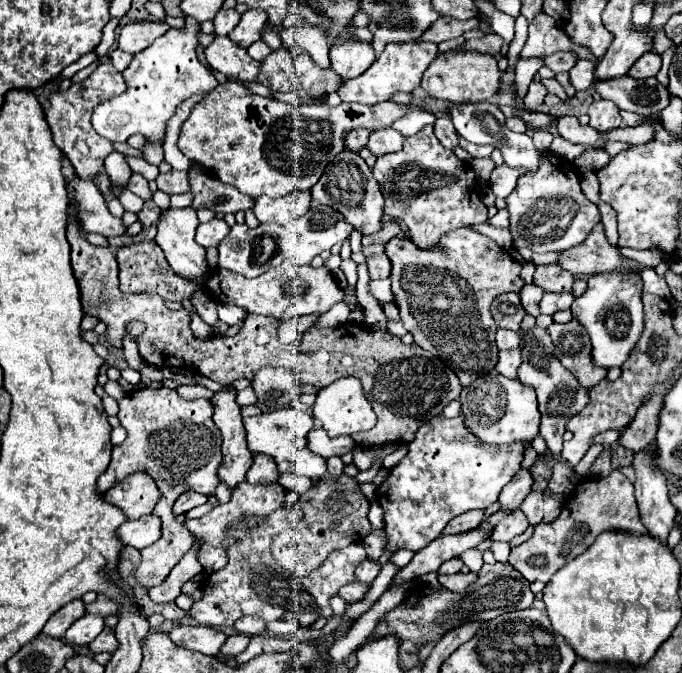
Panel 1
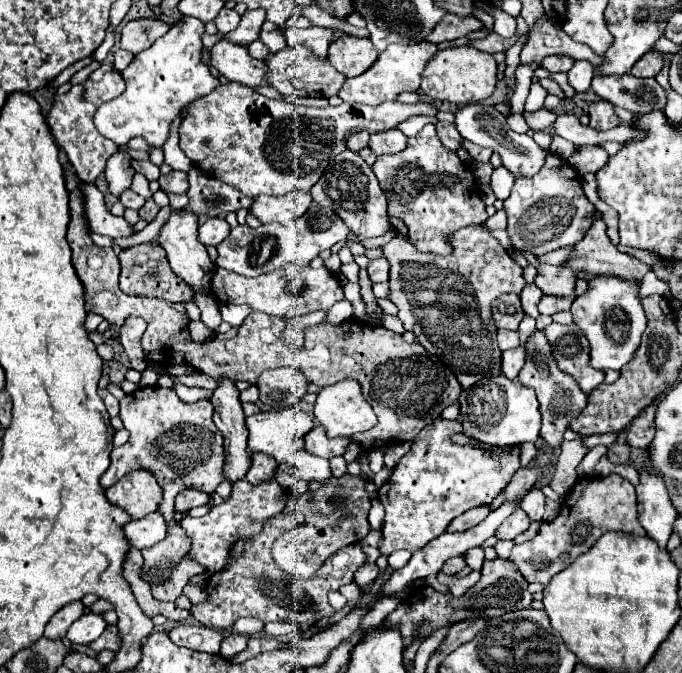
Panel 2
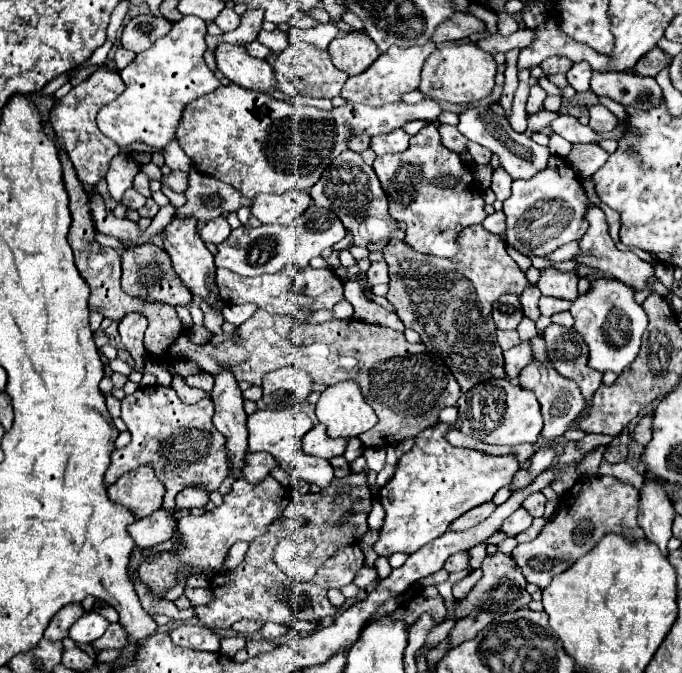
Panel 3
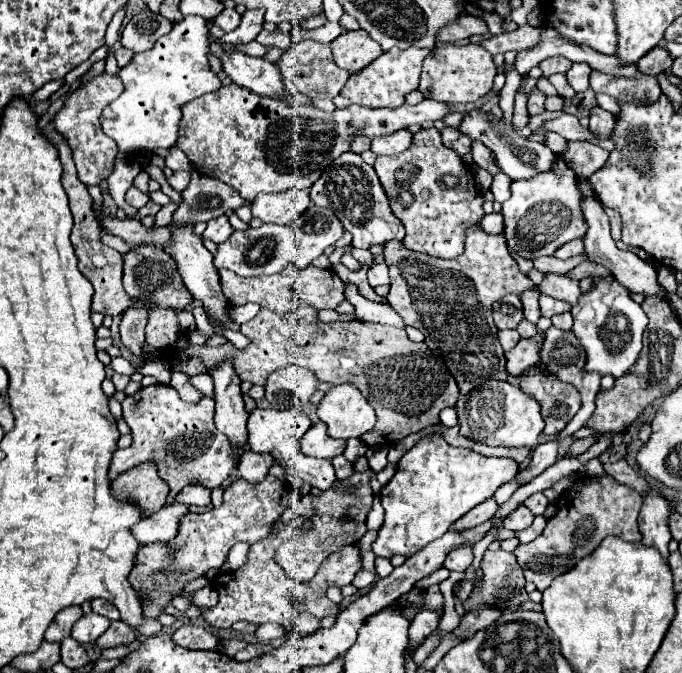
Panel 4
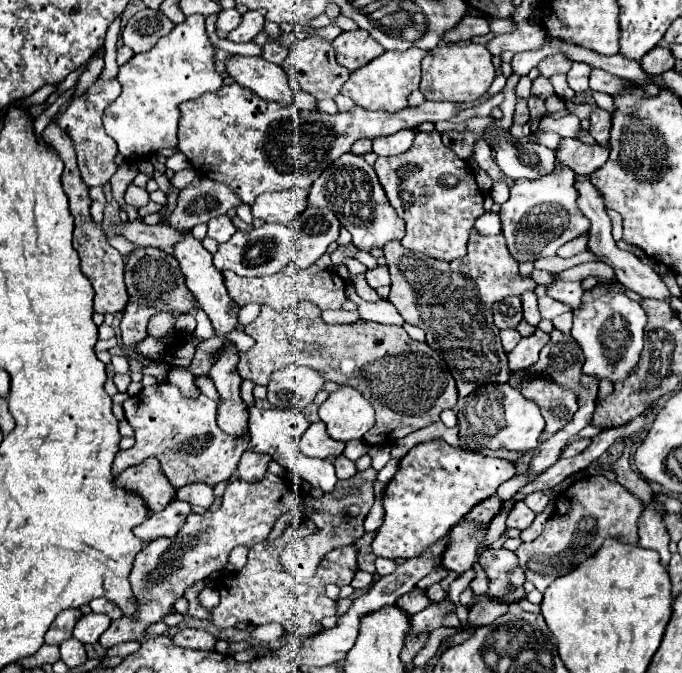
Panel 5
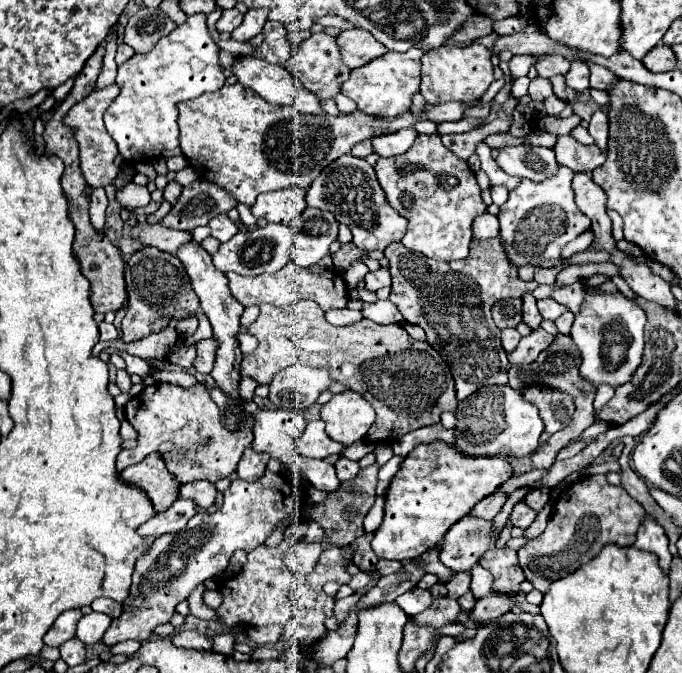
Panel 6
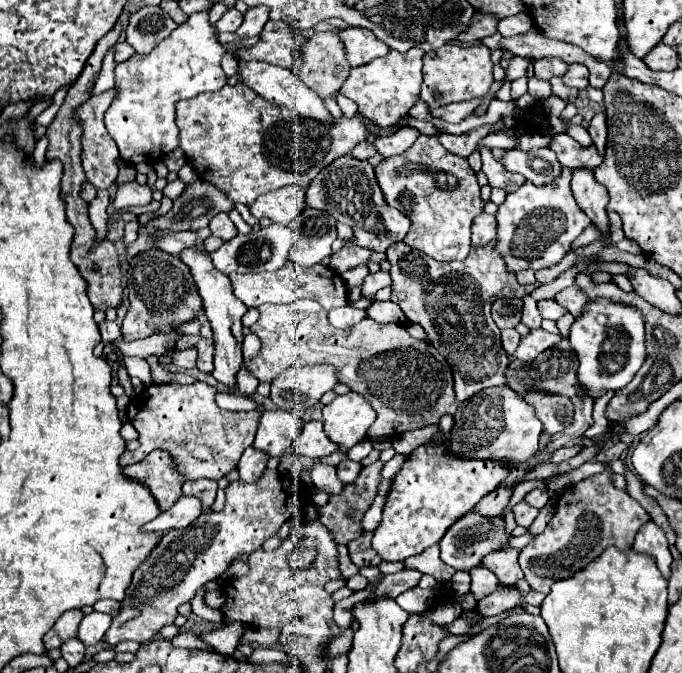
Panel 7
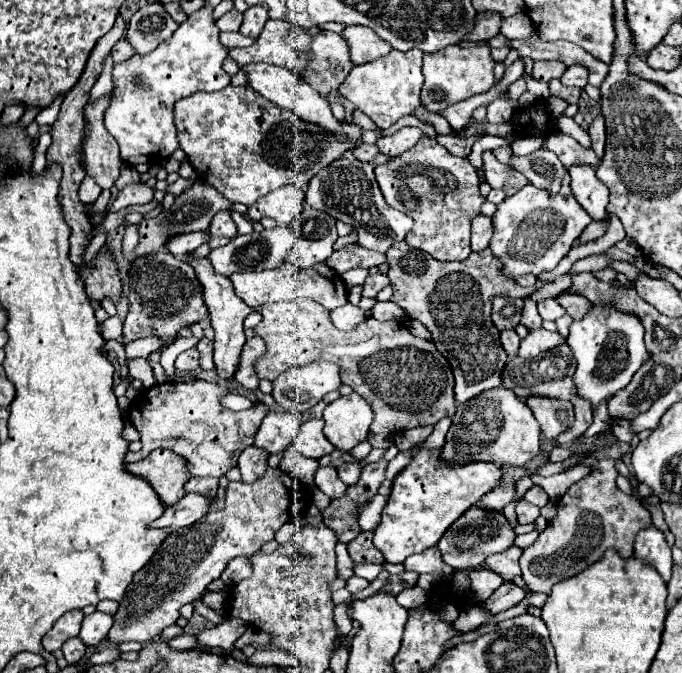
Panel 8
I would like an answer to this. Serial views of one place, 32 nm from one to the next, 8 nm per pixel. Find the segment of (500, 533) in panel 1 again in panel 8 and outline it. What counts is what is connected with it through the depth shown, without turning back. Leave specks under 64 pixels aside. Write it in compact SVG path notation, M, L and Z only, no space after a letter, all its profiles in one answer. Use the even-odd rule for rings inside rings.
M520 500L516 506L516 514L518 514L518 524L528 524L540 516L540 508L526 500Z

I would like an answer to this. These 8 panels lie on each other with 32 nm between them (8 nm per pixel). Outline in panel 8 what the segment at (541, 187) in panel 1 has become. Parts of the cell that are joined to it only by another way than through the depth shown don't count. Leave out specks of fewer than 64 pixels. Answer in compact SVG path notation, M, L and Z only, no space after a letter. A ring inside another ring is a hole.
M564 178L560 194L550 198L548 192L526 184L516 194L508 196L492 216L492 240L490 250L500 260L500 272L508 278L520 278L526 274L534 274L536 278L544 272L556 268L556 264L566 256L572 248L574 240L584 232L584 228L592 222L588 212L580 208L572 190L570 178Z

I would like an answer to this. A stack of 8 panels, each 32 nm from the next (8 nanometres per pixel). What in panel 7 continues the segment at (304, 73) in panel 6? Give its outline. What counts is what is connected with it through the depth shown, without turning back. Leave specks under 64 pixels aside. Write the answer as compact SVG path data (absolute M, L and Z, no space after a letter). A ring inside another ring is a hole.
M316 32L300 50L300 64L296 64L294 72L320 98L330 98L350 72L344 52L344 42L336 32Z

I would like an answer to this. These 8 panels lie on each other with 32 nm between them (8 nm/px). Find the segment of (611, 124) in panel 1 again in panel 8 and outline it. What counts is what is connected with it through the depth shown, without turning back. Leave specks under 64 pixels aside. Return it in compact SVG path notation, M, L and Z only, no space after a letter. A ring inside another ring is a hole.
M598 116L592 124L590 124L590 140L592 140L592 150L598 158L602 158L604 154L604 140L606 140L606 128L604 128L604 118Z

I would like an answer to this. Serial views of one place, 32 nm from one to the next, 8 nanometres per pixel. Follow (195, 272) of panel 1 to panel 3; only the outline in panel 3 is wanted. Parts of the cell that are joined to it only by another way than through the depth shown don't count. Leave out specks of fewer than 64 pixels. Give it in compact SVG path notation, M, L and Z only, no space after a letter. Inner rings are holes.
M172 218L172 222L164 228L164 232L166 232L164 250L170 254L170 260L174 264L174 270L178 272L180 280L184 284L188 284L192 296L202 298L208 306L212 306L214 310L222 312L224 300L220 298L220 290L216 286L214 256L208 252L208 248L204 246L204 242L200 240L200 236L196 234L196 220L176 220L176 218Z

